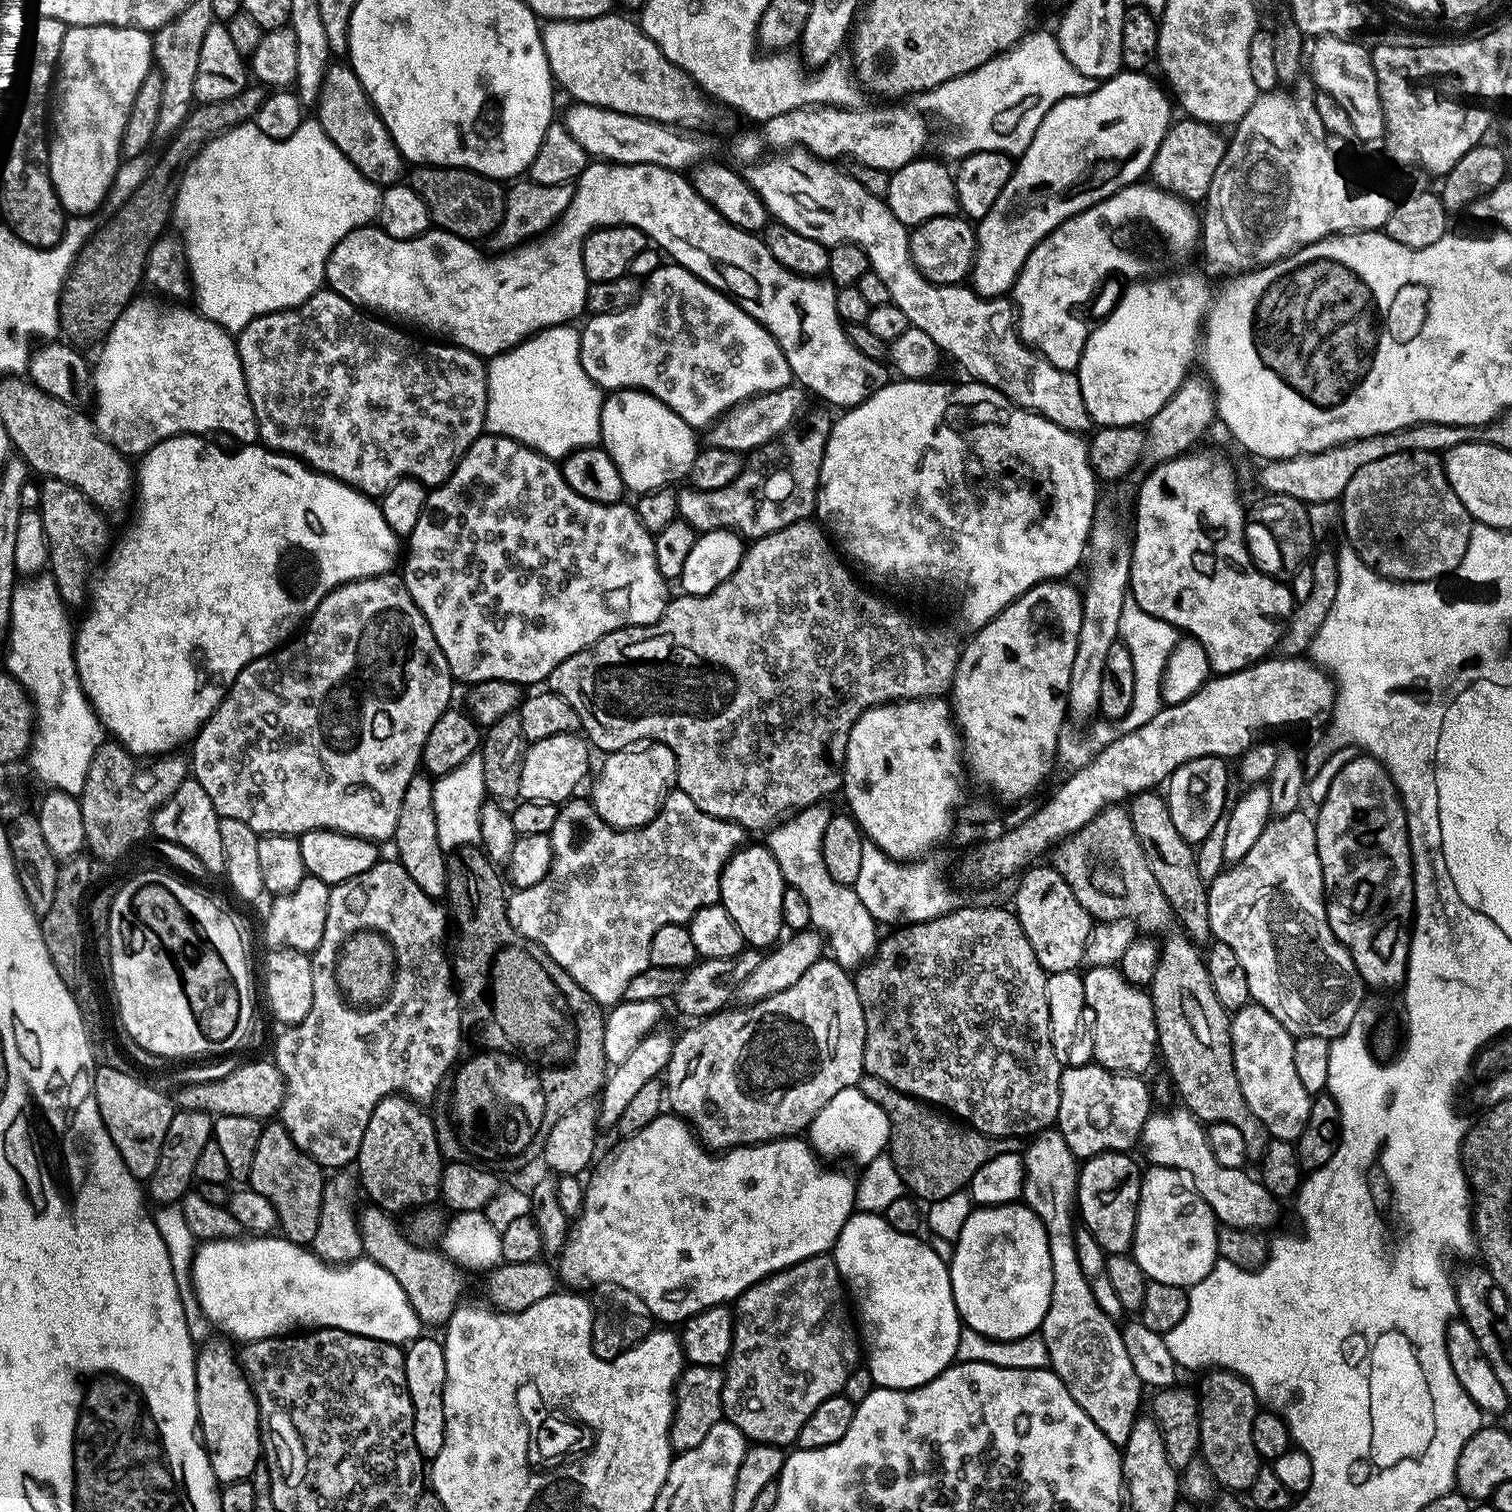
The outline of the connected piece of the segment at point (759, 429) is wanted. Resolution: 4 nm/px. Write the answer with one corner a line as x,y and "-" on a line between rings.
790,383
785,388
764,392
761,396
751,396
708,425
707,447
747,454
753,452
755,448
766,446
766,442
779,438
787,428
791,428
805,415
809,407
808,400
810,401
809,393
795,383

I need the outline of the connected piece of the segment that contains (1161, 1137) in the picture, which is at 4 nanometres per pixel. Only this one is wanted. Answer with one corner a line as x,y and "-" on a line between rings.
1178,1108
1158,1112
1149,1115
1140,1139
1151,1165
1190,1174
1192,1187
1207,1202
1223,1227
1254,1232
1269,1230
1279,1222
1281,1201
1272,1196
1270,1190
1266,1190
1266,1186
1253,1173
1251,1176
1248,1170
1222,1166
1210,1148
1205,1127
1189,1110

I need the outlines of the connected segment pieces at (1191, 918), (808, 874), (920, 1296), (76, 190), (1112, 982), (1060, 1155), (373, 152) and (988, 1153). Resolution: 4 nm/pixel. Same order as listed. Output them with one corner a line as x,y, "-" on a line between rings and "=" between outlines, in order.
1149,790
1131,797
1128,813
1134,826
1134,834
1138,834
1142,854
1146,854
1146,862
1150,862
1150,870
1154,873
1158,886
1162,886
1162,894
1166,894
1173,912
1176,913
1179,927
1184,927
1183,931
1193,941
1207,941
1212,936
1212,931
1206,880
1200,877
1200,868
1196,865
1195,854
1192,853
1195,852
1193,845
1186,843
1182,834
1178,834
1174,818
1170,818
1168,801
1158,793
1159,791
=
821,802
791,813
767,833
766,846
774,854
778,870
782,870
785,885
798,890
809,903
811,927
823,936
831,959
844,968
856,970
872,959
878,947
878,923
862,906
854,888
834,882
830,870
826,870
826,862
822,862
822,834
826,834
826,822
834,814
828,806
=
857,1211
846,1222
846,1226
842,1226
834,1245
836,1269
840,1271
841,1281
851,1303
854,1305
854,1316
858,1321
858,1336
866,1349
866,1367
873,1378
875,1387
878,1388
920,1388
924,1384
930,1383
939,1372
944,1371
956,1360
962,1321
954,1302
952,1279
948,1273
949,1265
942,1258
938,1258
938,1255
935,1254
928,1242
924,1240
922,1242
920,1239
919,1235
911,1236
894,1230
894,1226
890,1226
890,1222
886,1222
883,1215
874,1212
=
99,24
98,26
72,26
65,31
60,47
58,67
54,73
54,111
50,116
50,143
48,146
48,173
52,175
52,185
58,194
65,213
92,214
95,213
94,210
99,204
101,207
107,201
108,191
112,188
114,178
121,171
120,147
122,146
122,134
126,130
126,118
130,118
130,106
134,106
134,94
138,94
138,86
142,86
142,78
146,78
146,74
153,71
153,68
152,36
140,28
119,28
109,24
=
1116,966
1107,968
1089,967
1089,972
1083,973
1084,987
1082,995
1087,1011
1091,1013
1090,1028
1092,1024
1092,1056
1091,1059
1101,1068
1111,1072
1125,1074
1144,1074
1144,1071
1152,1064
1152,1059
1158,1056
1158,1041
1156,1038
1156,1019
1154,1018
1154,1006
1151,995
1144,992
1142,987
1137,986
1126,979
1121,969
=
1045,1130
1039,1133
1033,1140
1036,1141
1029,1146
1028,1153
1026,1148
1022,1156
1024,1161
1024,1195
1022,1200
1042,1222
1042,1226
1046,1230
1048,1245
1050,1246
1050,1262
1052,1263
1054,1282
1052,1283
1050,1306
1046,1310
1046,1318
1042,1325
1042,1335
1045,1340
1046,1350
1049,1352
1050,1367
1060,1381
1064,1383
1066,1390
1070,1390
1074,1402
1078,1402
1078,1406
1082,1406
1082,1410
1086,1410
1086,1414
1090,1414
1090,1422
1094,1422
1098,1426
1098,1430
1102,1430
1102,1434
1106,1434
1106,1438
1110,1438
1110,1442
1114,1442
1117,1446
1122,1446
1130,1438
1130,1430
1138,1418
1139,1412
1136,1411
1140,1408
1140,1391
1142,1391
1142,1385
1138,1374
1134,1374
1134,1366
1130,1363
1130,1354
1126,1354
1123,1331
1118,1327
1117,1321
1110,1319
1102,1310
1102,1306
1098,1306
1098,1302
1094,1302
1094,1294
1090,1294
1090,1286
1086,1286
1086,1274
1082,1274
1082,1266
1078,1264
1078,1250
1076,1249
1076,1229
1078,1224
1074,1219
1074,1197
1076,1195
1076,1181
1078,1179
1078,1158
1072,1153
1070,1146
1066,1146
1066,1138
1062,1138
1059,1130
=
329,63
320,99
314,107
314,116
320,121
322,130
326,130
330,142
334,142
334,146
338,146
338,150
342,150
342,154
346,154
346,158
350,158
350,162
354,162
356,169
370,182
391,186
405,175
406,161
403,154
398,150
390,130
386,130
362,82
358,82
354,70
347,63
=
861,1076
858,1087
866,1098
870,1098
870,1102
878,1102
878,1106
886,1110
890,1122
886,1152
891,1156
905,1189
917,1201
936,1201
965,1191
971,1185
974,1174
978,1174
978,1170
982,1170
990,1158
1021,1151
1019,1139
988,1136
915,1096
894,1090
873,1076

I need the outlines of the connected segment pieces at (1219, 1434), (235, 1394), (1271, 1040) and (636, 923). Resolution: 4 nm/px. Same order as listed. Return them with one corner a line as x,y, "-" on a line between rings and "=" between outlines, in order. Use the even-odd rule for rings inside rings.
1212,1370
1198,1387
1200,1401
1200,1446
1199,1455
1208,1465
1212,1477
1221,1489
1233,1488
1240,1492
1251,1489
1262,1461
1254,1450
1254,1418
1258,1401
1254,1390
1236,1372
=
209,1342
196,1353
196,1415
198,1432
202,1443
208,1449
208,1461
221,1485
233,1484
251,1477
262,1460
262,1421
260,1407
251,1382
244,1375
237,1353
232,1353
233,1345
=
1255,1002
1242,1006
1231,1013
1231,1017
1234,1070
1238,1086
1242,1086
1242,1098
1246,1098
1246,1106
1250,1106
1262,1126
1266,1126
1269,1137
1293,1142
1299,1140
1310,1118
1313,1097
1306,1086
1302,1086
1294,1070
1294,1037
1288,1033
1286,1026
1282,1026
1282,1022
1278,1022
1278,1018
1274,1018
1274,1014
1270,1014
1270,1010
=
672,790
664,797
664,804
660,808
660,813
650,823
641,828
625,828
623,830
611,828
593,810
591,803
584,801
583,804
580,798
573,799
561,807
550,835
553,859
550,870
546,874
546,878
542,878
542,882
538,882
538,886
522,888
513,891
508,896
508,921
514,926
514,930
518,930
523,936
530,938
538,946
542,946
549,958
558,962
558,966
565,968
570,974
570,978
574,978
574,982
578,982
578,986
582,986
582,990
586,990
586,994
590,994
590,998
594,998
597,1004
615,1006
624,1000
624,992
630,986
632,979
638,974
642,974
642,970
649,968
650,942
654,938
654,934
658,934
658,930
662,930
662,926
687,925
697,910
719,901
720,872
724,869
724,864
728,861
729,856
745,843
746,832
739,824
732,824
728,820
719,820
702,810
698,810
698,806
694,806
694,802
685,792
-
572,820
580,820
580,829
576,829
576,824

